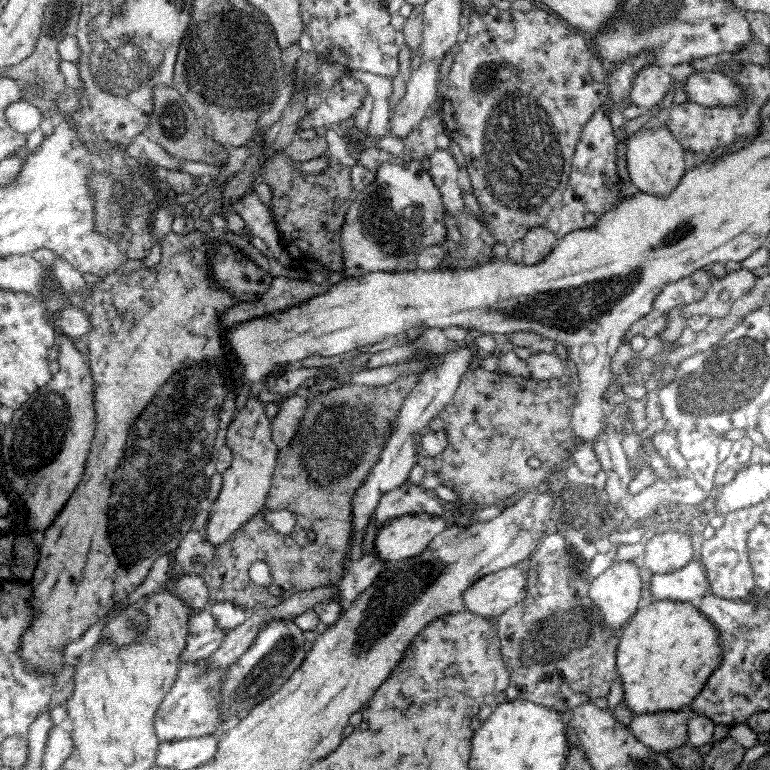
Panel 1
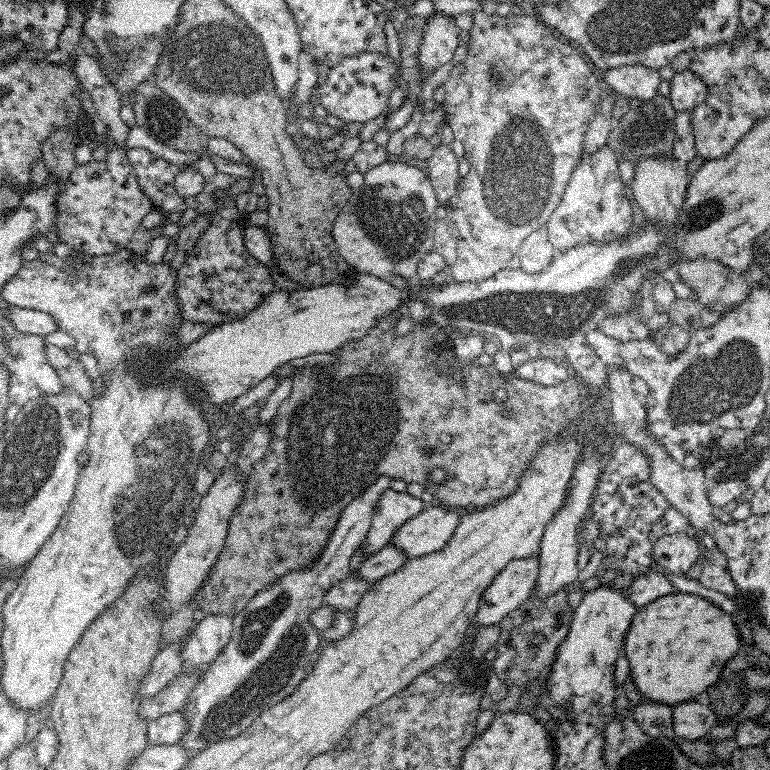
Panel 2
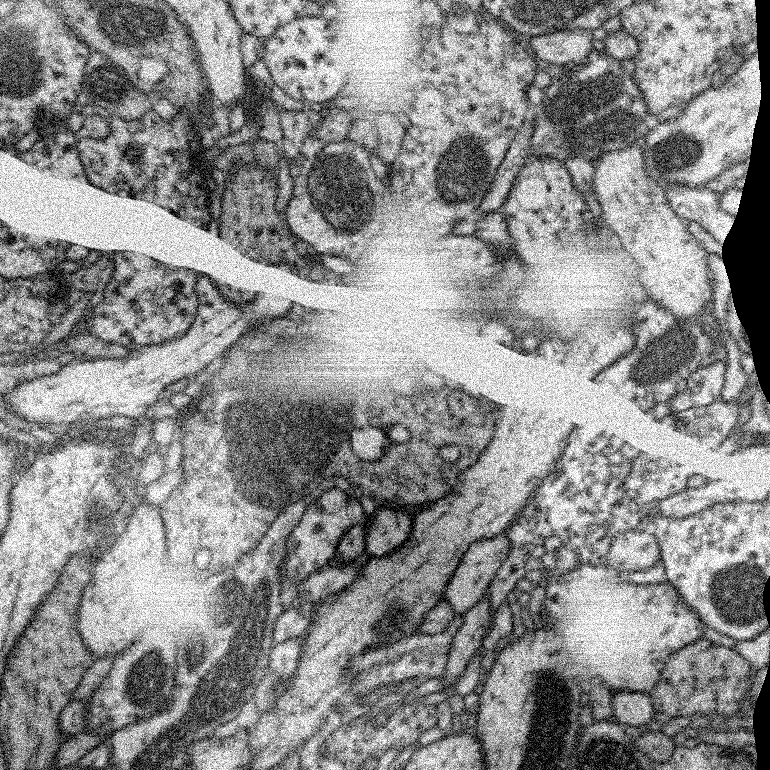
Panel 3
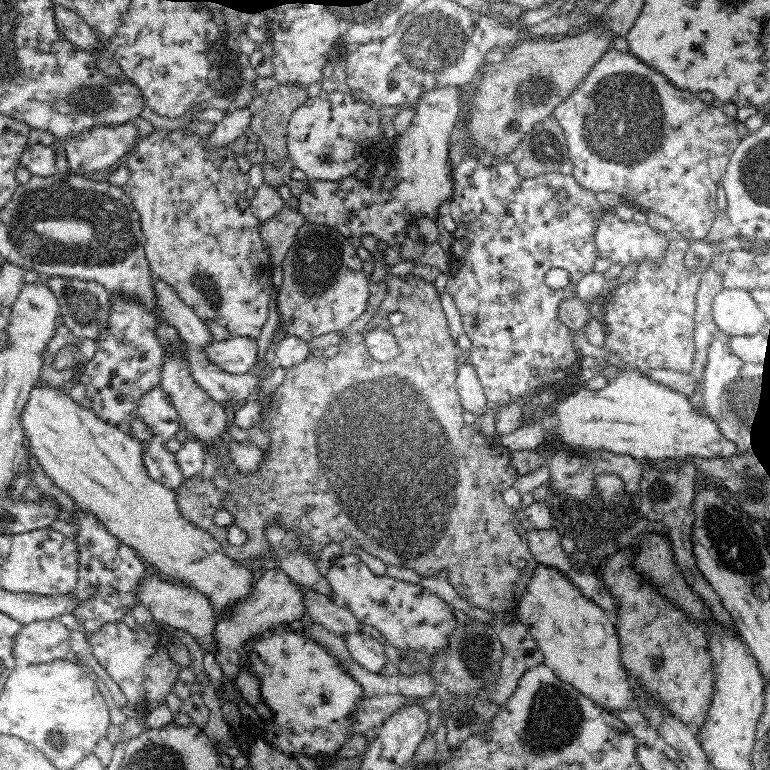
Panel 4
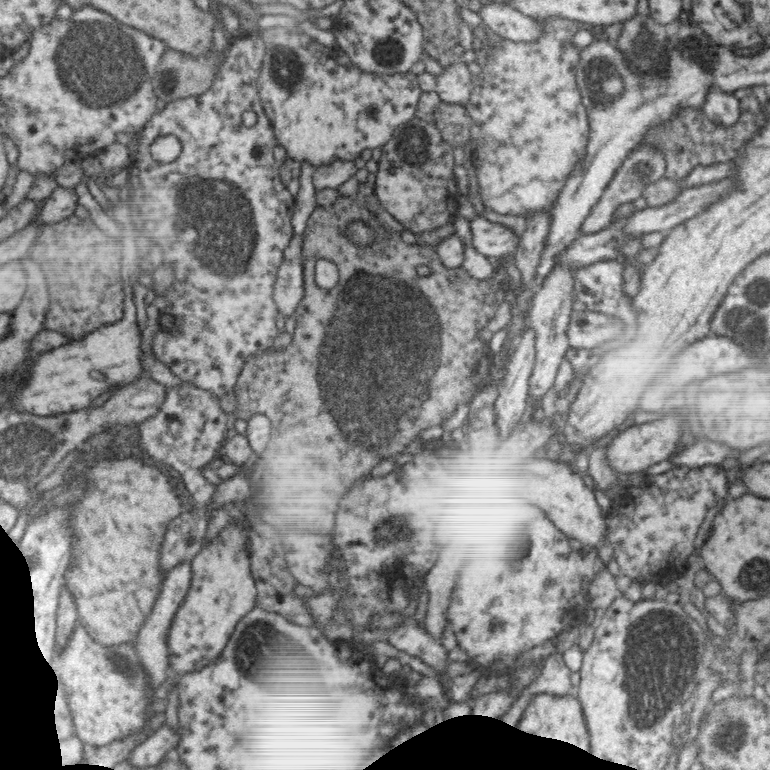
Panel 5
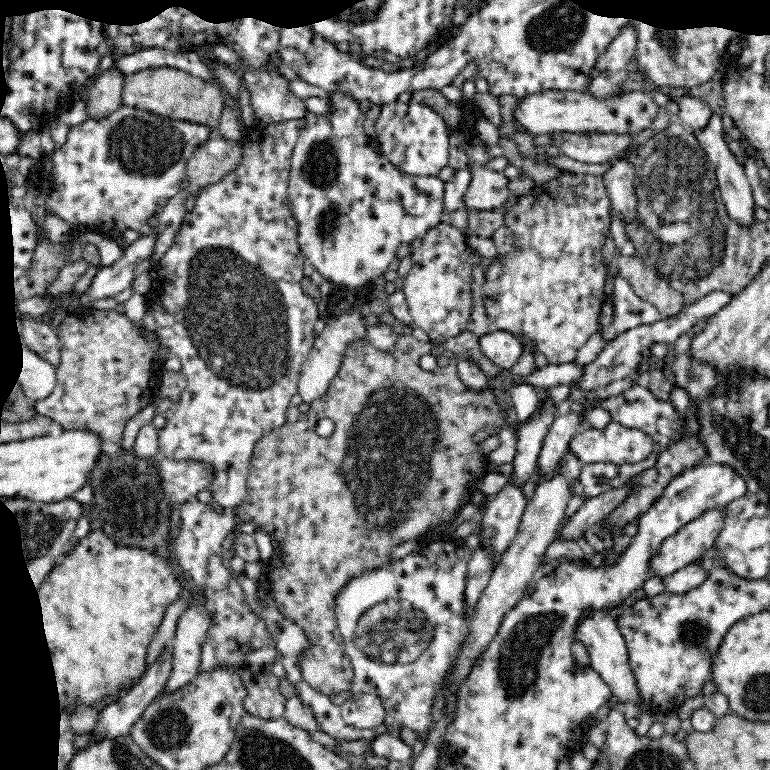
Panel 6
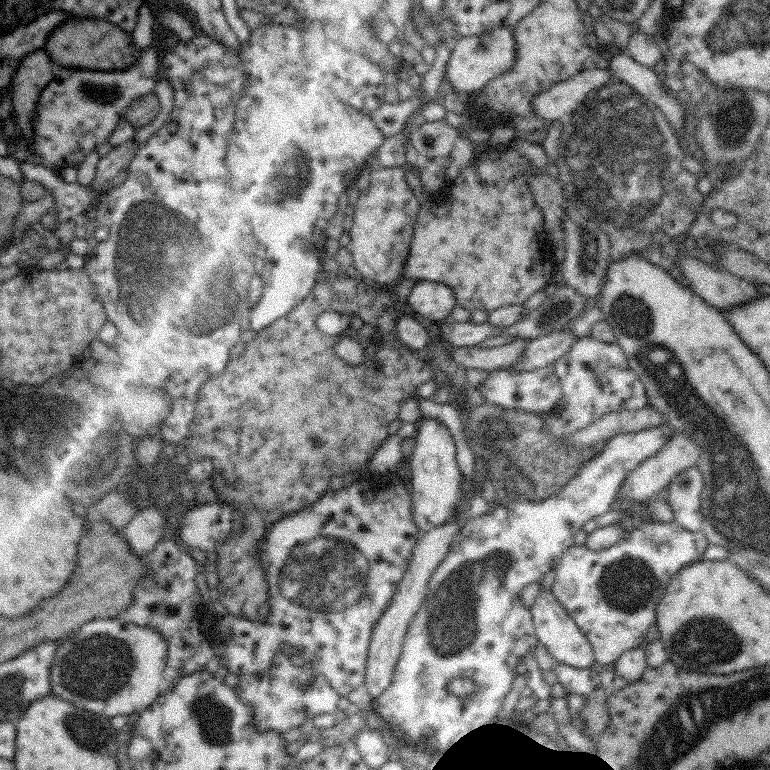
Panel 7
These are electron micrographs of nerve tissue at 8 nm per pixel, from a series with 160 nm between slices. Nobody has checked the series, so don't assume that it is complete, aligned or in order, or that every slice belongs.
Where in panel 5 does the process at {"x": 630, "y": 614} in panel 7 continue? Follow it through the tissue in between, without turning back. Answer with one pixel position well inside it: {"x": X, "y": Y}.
{"x": 653, "y": 529}

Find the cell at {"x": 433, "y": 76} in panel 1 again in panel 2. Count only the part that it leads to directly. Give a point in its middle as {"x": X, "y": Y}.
{"x": 440, "y": 42}

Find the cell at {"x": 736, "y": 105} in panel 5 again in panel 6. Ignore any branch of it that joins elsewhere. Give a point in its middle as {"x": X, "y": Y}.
{"x": 737, "y": 194}

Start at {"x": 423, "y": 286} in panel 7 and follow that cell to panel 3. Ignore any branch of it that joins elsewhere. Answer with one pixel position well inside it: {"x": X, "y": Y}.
{"x": 462, "y": 258}

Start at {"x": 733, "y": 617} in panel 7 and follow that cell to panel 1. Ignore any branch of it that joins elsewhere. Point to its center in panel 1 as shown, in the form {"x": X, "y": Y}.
{"x": 669, "y": 650}

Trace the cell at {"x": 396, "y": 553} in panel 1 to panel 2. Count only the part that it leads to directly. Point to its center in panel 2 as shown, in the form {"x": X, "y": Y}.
{"x": 430, "y": 530}

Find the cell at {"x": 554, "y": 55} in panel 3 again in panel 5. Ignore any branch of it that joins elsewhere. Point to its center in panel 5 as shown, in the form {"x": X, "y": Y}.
{"x": 601, "y": 2}

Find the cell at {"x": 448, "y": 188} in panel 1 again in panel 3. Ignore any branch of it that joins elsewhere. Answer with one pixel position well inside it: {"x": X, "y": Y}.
{"x": 390, "y": 129}

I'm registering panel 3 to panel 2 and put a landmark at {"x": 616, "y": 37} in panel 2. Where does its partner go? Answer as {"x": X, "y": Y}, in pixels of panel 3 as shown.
{"x": 559, "y": 5}

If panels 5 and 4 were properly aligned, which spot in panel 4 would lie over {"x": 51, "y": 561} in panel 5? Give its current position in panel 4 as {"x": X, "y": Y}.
{"x": 749, "y": 600}

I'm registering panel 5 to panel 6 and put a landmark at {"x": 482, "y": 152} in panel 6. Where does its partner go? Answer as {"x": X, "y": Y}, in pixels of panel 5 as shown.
{"x": 445, "y": 48}

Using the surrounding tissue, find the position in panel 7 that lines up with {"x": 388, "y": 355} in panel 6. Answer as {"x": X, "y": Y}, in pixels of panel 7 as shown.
{"x": 333, "y": 296}

